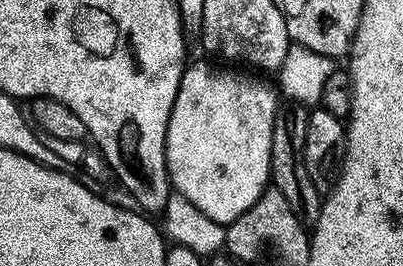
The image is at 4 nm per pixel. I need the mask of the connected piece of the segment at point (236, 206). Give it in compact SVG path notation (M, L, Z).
M203 61L184 68L167 128L167 176L178 196L189 199L189 203L193 203L197 211L205 211L209 219L228 226L257 203L264 189L268 188L271 176L270 145L277 103L276 90L271 90L265 82L246 77L243 73L234 73L231 70L234 68L223 68L227 69L206 65Z

